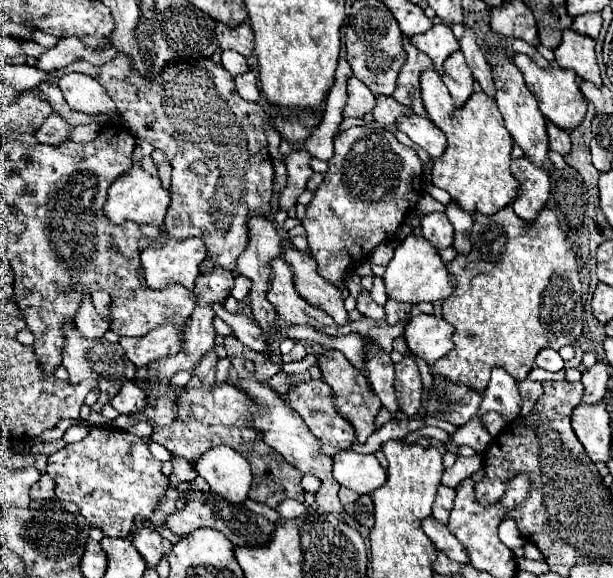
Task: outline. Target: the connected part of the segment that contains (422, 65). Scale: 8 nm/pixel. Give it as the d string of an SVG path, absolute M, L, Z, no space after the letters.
M405 38L403 46L405 46L405 52L407 52L407 62L403 64L403 68L399 72L393 98L399 104L407 106L413 114L427 116L427 110L425 110L423 100L421 100L421 74L425 70L433 68L433 64L413 44L409 44L409 38Z

